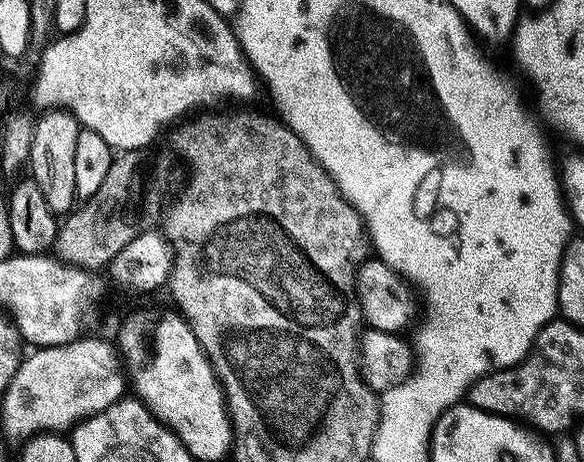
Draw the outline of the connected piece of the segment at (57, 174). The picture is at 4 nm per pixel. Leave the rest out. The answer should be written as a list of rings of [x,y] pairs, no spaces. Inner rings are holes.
[[[50,110],[41,113],[35,119],[33,146],[30,148],[28,166],[32,174],[31,181],[38,184],[50,212],[57,216],[68,216],[77,209],[80,193],[78,192],[78,136],[81,125],[77,118],[66,110]]]

